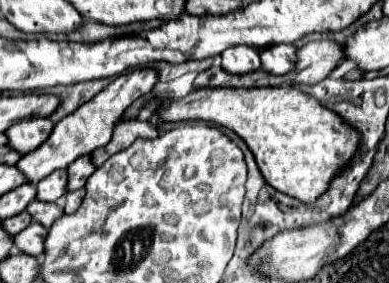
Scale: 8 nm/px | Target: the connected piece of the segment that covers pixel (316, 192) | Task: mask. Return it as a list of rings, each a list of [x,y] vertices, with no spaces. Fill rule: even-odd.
[[[275,86],[275,88],[193,88],[185,98],[167,104],[159,112],[161,122],[181,122],[181,120],[205,120],[217,126],[225,126],[233,130],[239,138],[245,140],[249,150],[255,156],[255,162],[275,190],[293,196],[301,202],[315,202],[327,190],[327,182],[331,176],[347,164],[353,156],[359,134],[347,126],[335,112],[323,108],[315,98],[299,92],[293,86]]]

